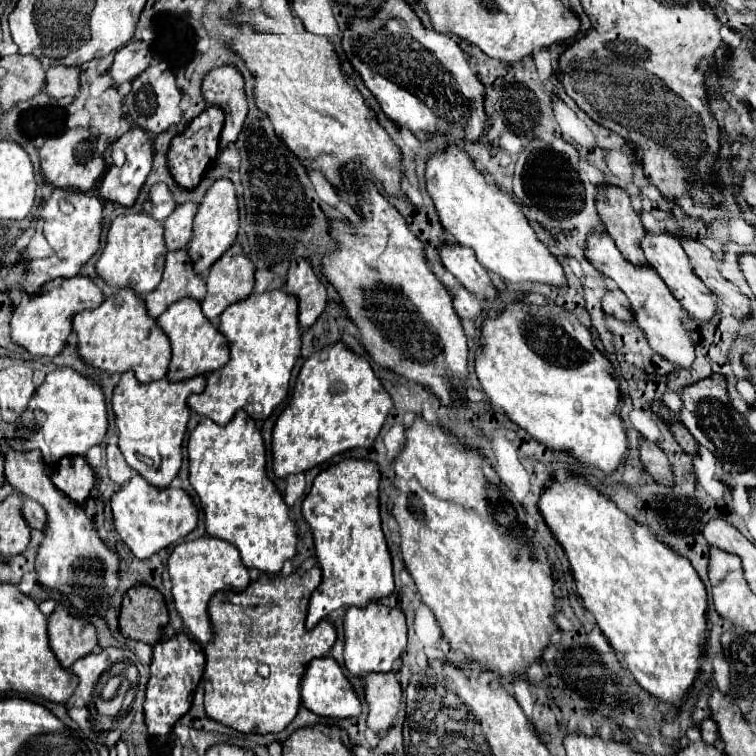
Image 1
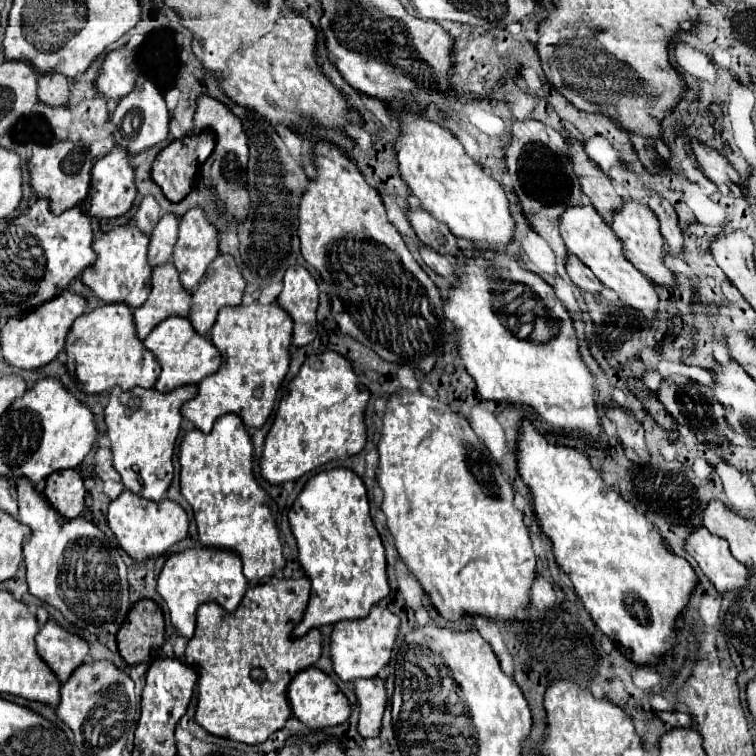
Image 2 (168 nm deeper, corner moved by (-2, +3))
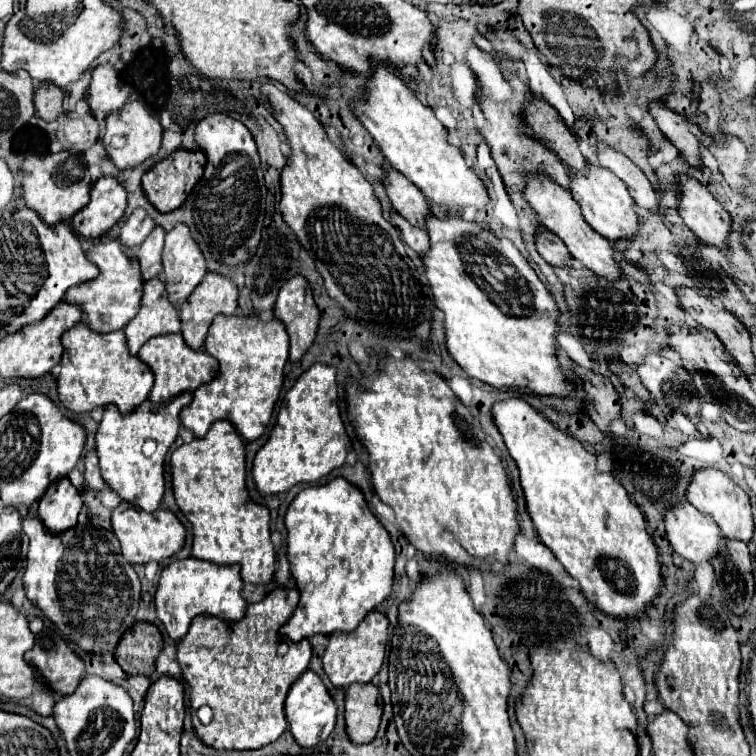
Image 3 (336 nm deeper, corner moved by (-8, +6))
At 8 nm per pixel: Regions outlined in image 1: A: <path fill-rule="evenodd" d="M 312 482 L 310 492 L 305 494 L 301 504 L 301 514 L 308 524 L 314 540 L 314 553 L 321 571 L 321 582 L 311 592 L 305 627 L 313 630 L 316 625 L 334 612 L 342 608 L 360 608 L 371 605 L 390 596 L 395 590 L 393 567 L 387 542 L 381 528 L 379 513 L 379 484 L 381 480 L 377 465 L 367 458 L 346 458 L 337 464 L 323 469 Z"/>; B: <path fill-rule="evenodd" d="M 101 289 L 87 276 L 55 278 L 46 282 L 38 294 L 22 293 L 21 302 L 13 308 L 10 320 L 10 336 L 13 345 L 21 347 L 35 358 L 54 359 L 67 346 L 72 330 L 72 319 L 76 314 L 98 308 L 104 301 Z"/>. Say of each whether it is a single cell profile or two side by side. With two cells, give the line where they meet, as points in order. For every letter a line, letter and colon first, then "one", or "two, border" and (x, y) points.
A: one
B: one

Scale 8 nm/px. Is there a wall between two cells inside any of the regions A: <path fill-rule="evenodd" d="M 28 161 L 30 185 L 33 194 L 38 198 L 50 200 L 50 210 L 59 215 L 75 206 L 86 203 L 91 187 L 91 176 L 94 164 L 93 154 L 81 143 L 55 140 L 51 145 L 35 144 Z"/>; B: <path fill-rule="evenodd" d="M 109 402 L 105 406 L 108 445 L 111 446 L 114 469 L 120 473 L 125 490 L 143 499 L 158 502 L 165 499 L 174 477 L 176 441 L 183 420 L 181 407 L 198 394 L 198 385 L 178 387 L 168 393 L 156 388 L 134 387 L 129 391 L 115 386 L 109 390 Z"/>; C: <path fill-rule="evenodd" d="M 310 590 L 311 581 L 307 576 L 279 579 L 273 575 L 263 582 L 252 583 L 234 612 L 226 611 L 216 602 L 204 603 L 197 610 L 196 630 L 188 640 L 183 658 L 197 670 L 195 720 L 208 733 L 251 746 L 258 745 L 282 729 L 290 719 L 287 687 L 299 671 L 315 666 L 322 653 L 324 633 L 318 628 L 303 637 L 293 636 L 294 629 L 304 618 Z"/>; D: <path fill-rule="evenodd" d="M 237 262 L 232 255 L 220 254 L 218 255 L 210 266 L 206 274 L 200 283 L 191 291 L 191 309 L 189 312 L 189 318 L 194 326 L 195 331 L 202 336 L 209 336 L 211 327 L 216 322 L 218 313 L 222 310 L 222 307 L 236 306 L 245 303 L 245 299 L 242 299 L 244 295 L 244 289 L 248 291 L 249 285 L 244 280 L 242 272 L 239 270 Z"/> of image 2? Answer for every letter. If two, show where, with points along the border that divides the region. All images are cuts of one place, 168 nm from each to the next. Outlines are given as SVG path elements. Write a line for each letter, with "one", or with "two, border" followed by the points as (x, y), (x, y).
A: one
B: one
C: one
D: one

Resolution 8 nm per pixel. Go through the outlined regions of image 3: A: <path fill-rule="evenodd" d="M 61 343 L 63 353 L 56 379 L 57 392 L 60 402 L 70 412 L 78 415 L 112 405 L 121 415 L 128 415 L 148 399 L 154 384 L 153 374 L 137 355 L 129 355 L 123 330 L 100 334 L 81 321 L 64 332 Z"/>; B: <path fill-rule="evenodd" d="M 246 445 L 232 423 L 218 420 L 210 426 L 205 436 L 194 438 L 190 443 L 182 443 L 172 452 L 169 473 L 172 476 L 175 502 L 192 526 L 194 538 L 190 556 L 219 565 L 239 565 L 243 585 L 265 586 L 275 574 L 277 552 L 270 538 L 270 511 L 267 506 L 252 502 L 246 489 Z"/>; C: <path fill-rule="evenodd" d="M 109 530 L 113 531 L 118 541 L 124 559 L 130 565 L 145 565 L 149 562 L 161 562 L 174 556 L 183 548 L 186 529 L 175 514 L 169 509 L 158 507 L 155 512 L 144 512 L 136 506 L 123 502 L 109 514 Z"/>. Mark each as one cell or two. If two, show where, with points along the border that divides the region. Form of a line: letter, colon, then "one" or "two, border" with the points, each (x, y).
A: one
B: one
C: one

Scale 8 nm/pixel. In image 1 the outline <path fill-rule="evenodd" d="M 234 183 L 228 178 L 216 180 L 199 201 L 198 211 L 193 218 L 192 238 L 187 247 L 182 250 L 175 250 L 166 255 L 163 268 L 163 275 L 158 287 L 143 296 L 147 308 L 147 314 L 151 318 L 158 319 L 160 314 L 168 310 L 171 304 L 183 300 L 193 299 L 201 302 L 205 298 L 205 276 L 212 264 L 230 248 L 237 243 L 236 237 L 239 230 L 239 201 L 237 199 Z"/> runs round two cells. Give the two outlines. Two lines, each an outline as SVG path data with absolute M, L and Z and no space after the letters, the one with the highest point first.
M228 178L216 180L199 201L198 211L193 218L192 238L185 248L188 252L194 272L200 276L206 276L212 264L230 248L237 243L236 237L239 230L239 201L237 199L234 183Z
M182 249L171 251L166 255L160 284L152 292L144 295L143 299L147 308L147 314L151 315L153 319L158 319L160 314L168 310L171 304L175 304L179 300L183 300L183 298L193 299L193 301L202 303L205 298L205 291L205 276L200 276L194 272L188 252Z

